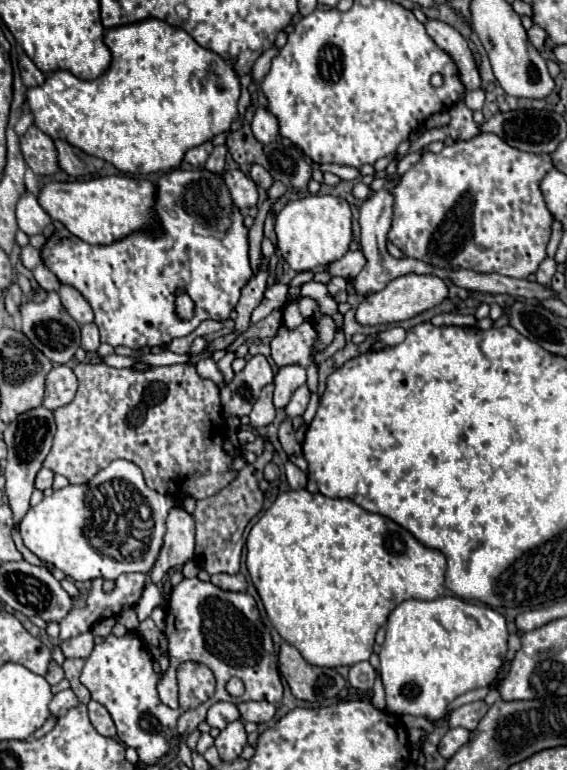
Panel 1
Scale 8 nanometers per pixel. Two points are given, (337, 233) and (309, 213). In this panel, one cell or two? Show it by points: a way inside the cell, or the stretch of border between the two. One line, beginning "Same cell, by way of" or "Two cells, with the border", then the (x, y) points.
Same cell, by way of (320, 222)

